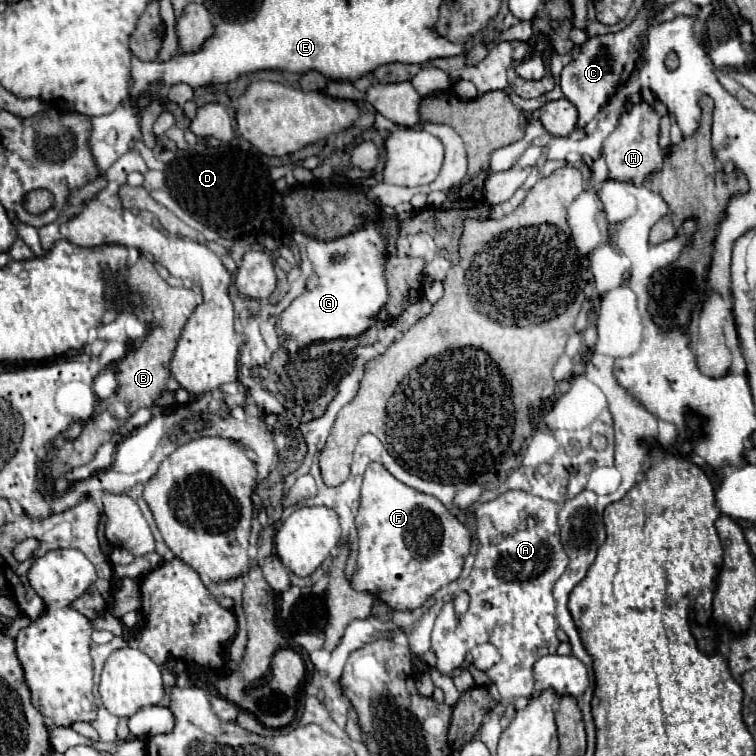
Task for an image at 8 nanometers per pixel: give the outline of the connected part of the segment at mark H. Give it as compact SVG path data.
M649 106L647 112L643 114L639 122L639 134L637 136L623 136L623 124L617 126L609 138L603 142L603 158L609 166L609 178L619 180L619 182L633 182L633 184L643 184L645 178L661 168L663 164L663 154L659 148L659 116L657 112Z

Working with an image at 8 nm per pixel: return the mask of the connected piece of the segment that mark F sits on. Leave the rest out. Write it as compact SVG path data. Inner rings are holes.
M371 462L363 476L361 504L355 516L357 528L357 570L351 578L351 586L359 592L369 592L383 600L393 610L415 610L425 604L439 588L455 582L469 556L471 532L461 524L435 496L423 494L401 480L397 480L383 464Z

